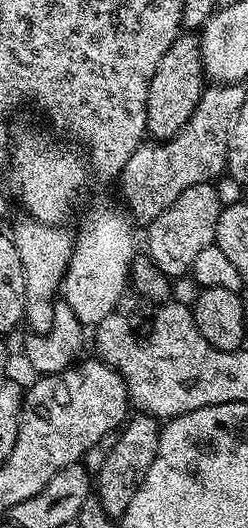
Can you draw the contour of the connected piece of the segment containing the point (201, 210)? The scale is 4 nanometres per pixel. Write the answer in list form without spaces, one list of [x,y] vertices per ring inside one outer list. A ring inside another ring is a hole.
[[[213,183],[191,185],[169,208],[163,209],[155,221],[148,224],[148,258],[165,276],[175,277],[192,268],[195,257],[201,250],[214,246],[217,238],[217,222],[221,216],[222,202]]]

